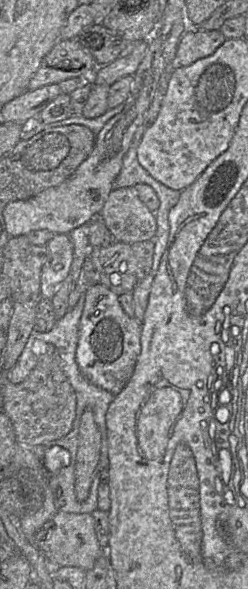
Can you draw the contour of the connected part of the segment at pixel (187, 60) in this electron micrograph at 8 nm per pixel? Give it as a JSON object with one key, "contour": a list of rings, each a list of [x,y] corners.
{"contour":[[[189,27],[178,44],[173,68],[188,66],[198,59],[213,54],[225,40],[220,30],[199,30]]]}

